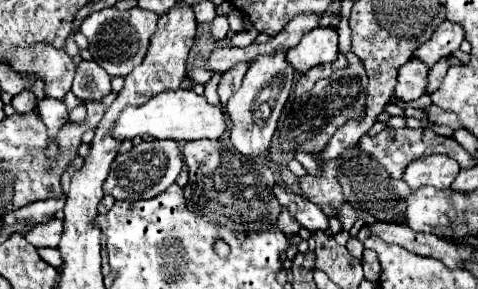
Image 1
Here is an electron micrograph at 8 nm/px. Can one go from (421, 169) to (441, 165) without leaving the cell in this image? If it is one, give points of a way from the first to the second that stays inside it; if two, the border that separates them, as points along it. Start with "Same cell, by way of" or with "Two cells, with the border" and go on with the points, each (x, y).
Same cell, by way of (431, 168)

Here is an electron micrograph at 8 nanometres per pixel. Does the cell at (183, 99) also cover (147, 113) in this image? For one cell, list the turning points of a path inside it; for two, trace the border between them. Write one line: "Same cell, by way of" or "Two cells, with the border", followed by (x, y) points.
Same cell, by way of (165, 110)

